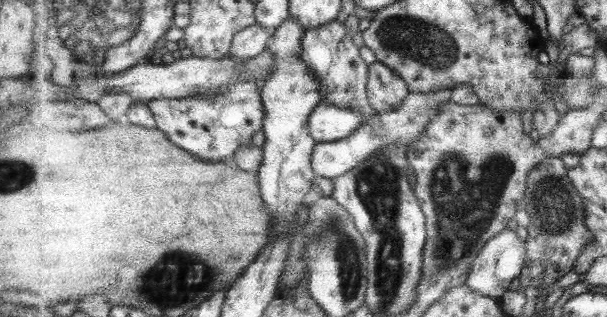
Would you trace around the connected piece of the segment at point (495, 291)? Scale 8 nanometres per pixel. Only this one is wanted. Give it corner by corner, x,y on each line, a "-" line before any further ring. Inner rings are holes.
505,229
503,233
493,237
485,245
485,249
477,257
473,264
472,272
466,284
477,293
500,299
511,287
511,283
519,278
523,273
526,264
527,248
526,242
523,242
515,233
515,230

